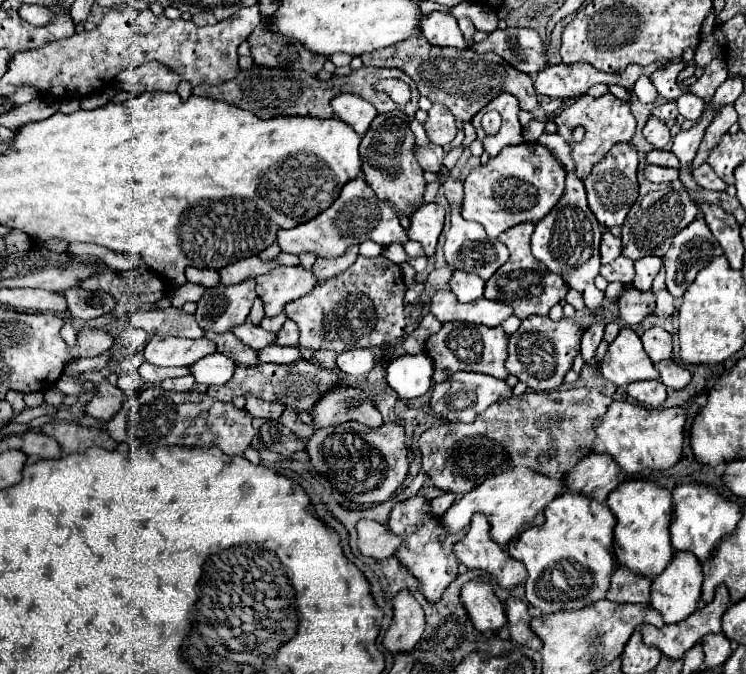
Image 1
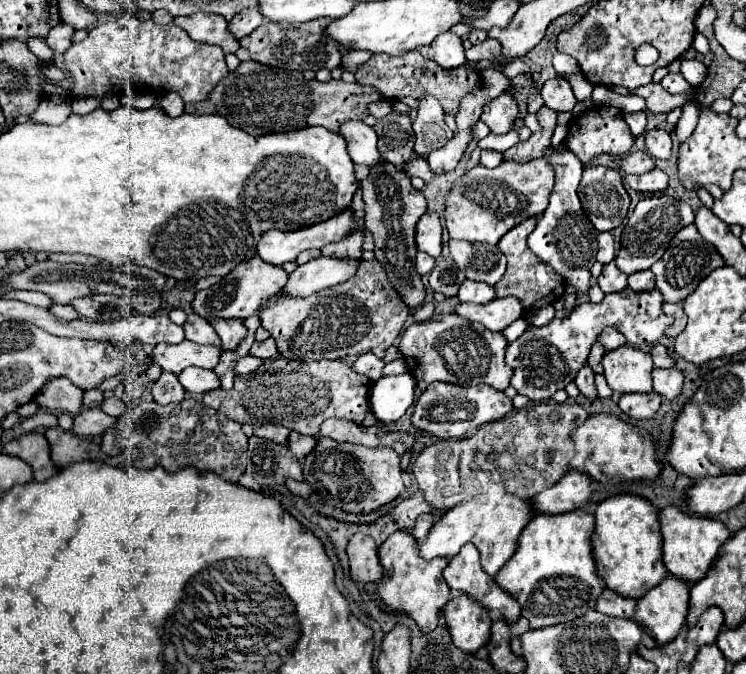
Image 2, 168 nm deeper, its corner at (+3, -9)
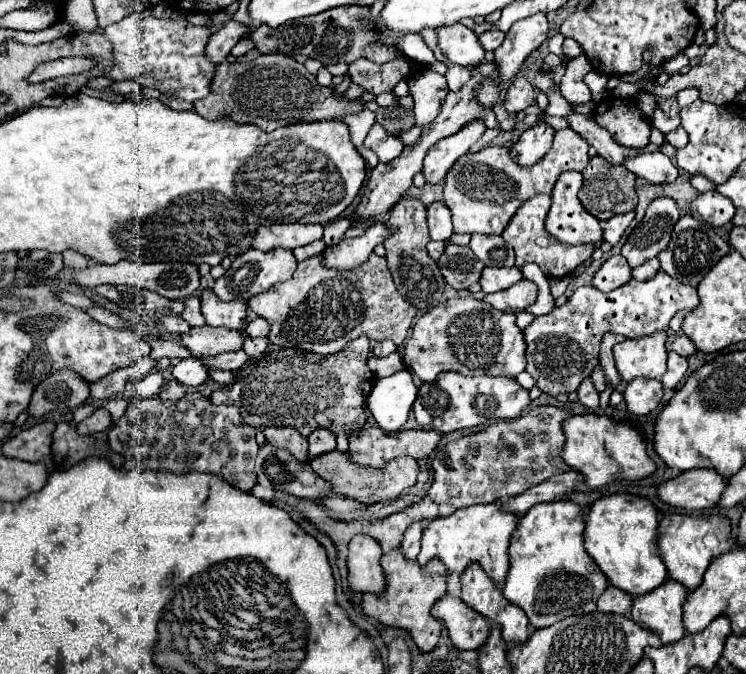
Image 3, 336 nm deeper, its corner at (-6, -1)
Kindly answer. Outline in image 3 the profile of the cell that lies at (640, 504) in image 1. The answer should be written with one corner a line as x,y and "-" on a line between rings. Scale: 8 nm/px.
617,492
591,504
585,516
585,548
611,586
617,586
631,596
639,596
667,580
667,566
663,566
663,558
655,542
657,526
657,508
645,496

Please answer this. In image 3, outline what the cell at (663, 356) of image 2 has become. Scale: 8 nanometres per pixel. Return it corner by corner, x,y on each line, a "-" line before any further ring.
669,336
669,340
667,340
667,352
677,352
687,358
695,350
697,350
695,344
687,336

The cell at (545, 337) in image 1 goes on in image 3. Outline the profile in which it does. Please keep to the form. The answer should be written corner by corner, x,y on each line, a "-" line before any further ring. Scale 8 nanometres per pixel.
663,270
655,278
639,282
631,280
611,292
601,292
595,286
577,288
567,304
553,308
547,316
535,318
525,330
527,344
527,372
535,378
535,386
541,392
557,396
561,392
573,392
581,380
587,378
599,364
599,344
605,332
623,334
625,338
643,338
659,330
669,328
669,320
681,312
697,308
699,296
693,286
675,282

